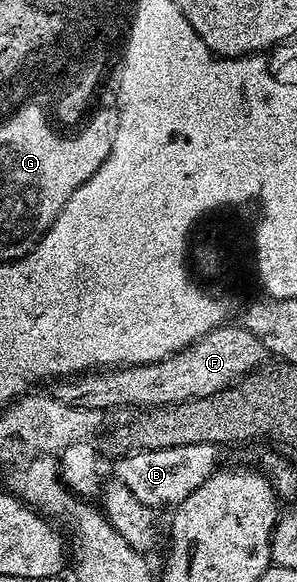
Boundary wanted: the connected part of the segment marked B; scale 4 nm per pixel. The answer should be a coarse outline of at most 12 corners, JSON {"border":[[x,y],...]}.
{"border":[[220,450],[132,451],[118,484],[151,509],[180,505],[215,473]]}

